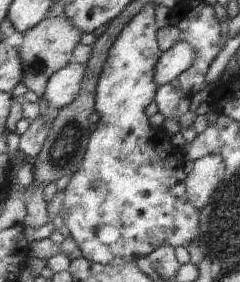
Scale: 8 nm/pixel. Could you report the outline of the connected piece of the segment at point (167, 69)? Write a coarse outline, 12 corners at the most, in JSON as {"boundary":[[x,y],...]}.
{"boundary":[[178,41],[156,66],[158,87],[172,83],[196,61],[190,43]]}

